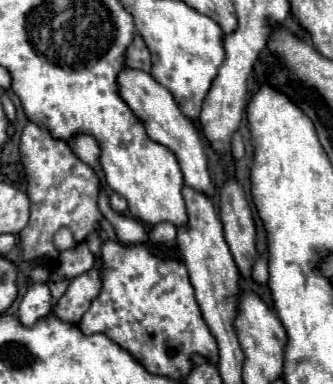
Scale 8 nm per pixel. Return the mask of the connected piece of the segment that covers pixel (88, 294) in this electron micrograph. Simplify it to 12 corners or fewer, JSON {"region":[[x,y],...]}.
{"region":[[102,258],[76,276],[54,314],[78,324],[102,286]]}

